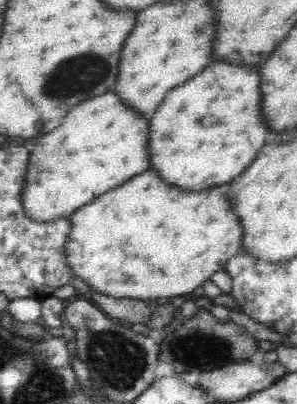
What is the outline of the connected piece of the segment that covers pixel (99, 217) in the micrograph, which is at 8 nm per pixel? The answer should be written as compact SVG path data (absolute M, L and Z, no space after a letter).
M147 170L134 175L121 187L106 191L71 215L71 227L65 241L65 262L71 275L84 281L89 288L95 288L99 294L107 294L111 298L189 297L240 252L241 221L229 209L225 188L223 185L189 193L165 182L157 171Z

